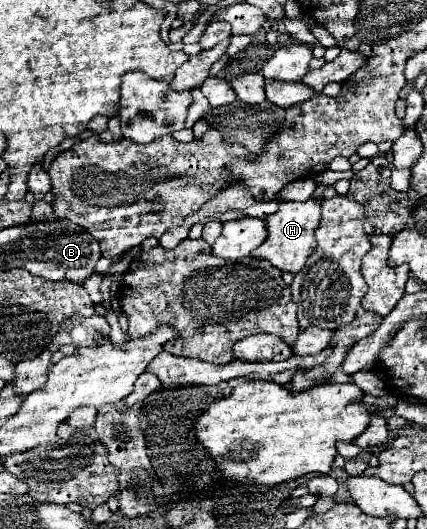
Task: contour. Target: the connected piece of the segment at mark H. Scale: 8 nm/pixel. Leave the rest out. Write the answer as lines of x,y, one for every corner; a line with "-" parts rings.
309,198
307,202
281,202
279,210
265,218
269,236
267,240
253,252
253,256
269,260
275,268
281,272
293,272
297,274
303,266
305,260
313,254
317,240
315,240
315,230
321,220
321,200

